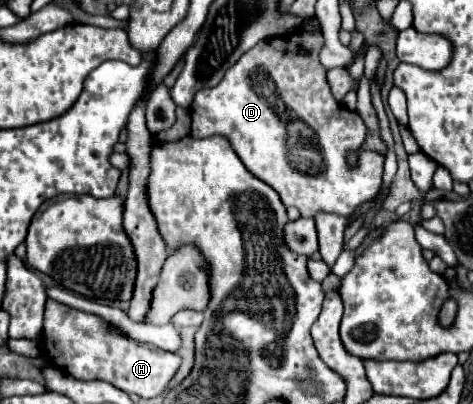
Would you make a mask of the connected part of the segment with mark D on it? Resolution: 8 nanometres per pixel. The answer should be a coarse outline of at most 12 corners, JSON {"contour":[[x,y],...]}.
{"contour":[[322,32],[250,48],[192,102],[302,216],[348,216],[384,154],[338,104]]}

